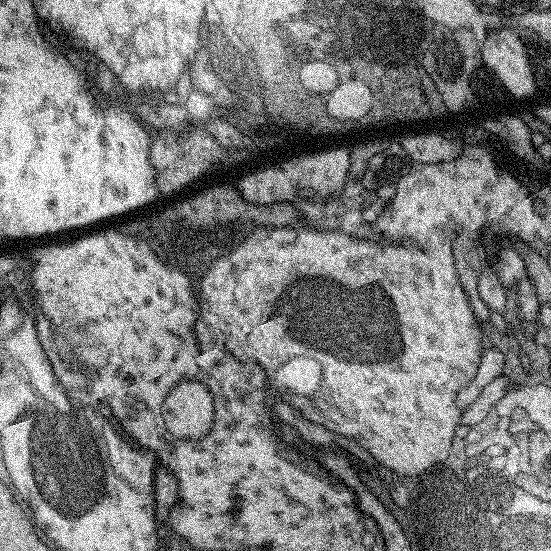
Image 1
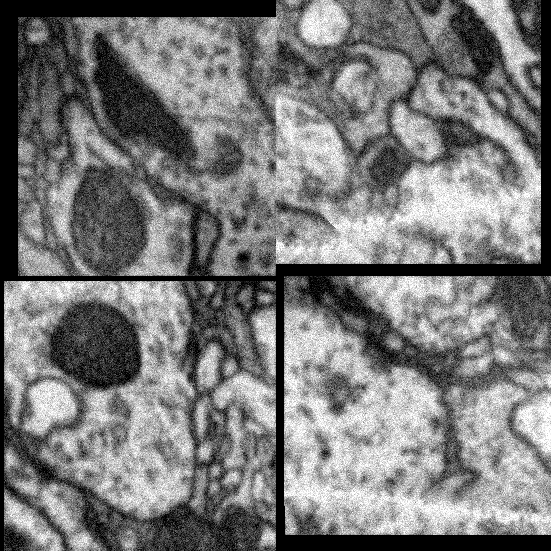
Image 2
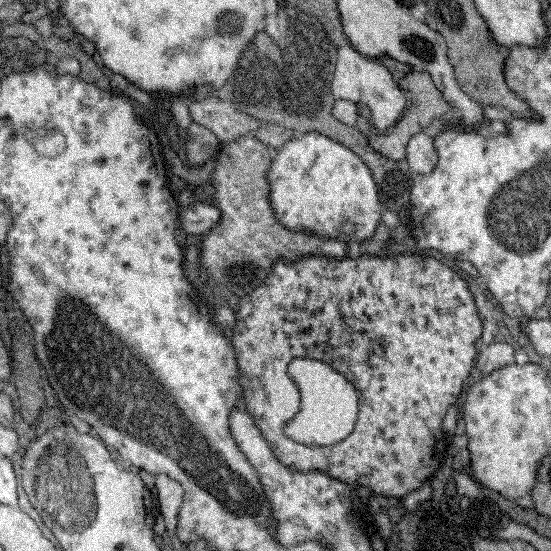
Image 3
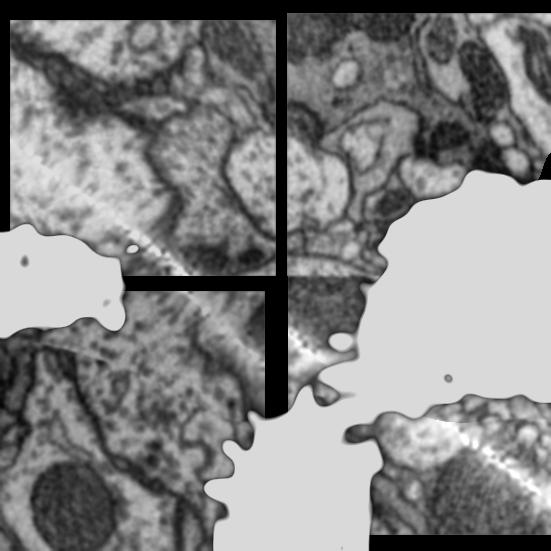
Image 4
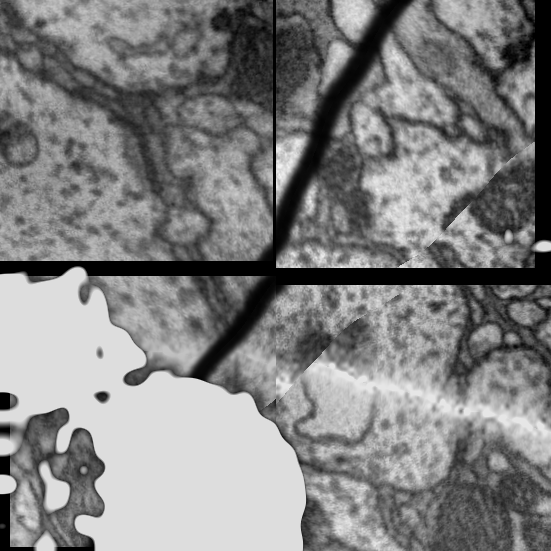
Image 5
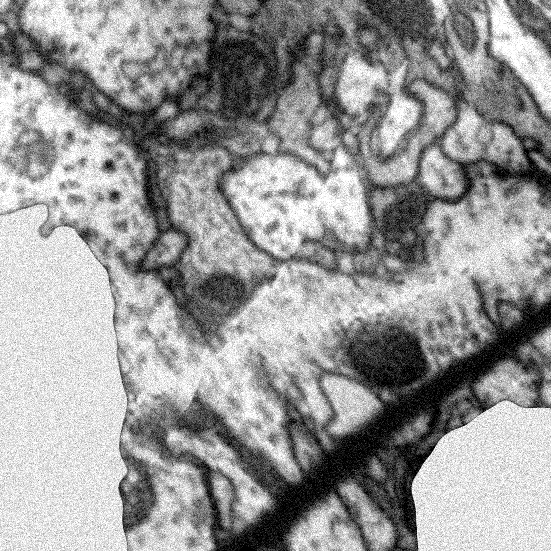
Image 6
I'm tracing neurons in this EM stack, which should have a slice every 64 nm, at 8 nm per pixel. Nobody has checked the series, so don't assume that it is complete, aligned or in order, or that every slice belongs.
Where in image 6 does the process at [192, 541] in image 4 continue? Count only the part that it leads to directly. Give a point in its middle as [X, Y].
[221, 488]

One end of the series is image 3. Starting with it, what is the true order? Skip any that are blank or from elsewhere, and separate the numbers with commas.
3, 5, 6, 2, 1, 4

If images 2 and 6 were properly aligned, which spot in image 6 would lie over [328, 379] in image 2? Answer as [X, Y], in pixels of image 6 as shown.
[34, 136]

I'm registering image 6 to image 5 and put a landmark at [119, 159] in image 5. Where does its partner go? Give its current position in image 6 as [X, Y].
[121, 177]

